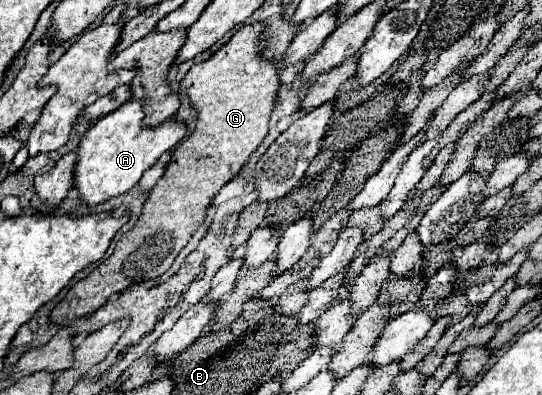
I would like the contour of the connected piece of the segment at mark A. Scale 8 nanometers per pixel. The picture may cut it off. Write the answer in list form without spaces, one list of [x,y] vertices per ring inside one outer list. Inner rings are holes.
[[[128,100],[118,110],[102,116],[82,138],[78,148],[78,164],[74,172],[74,184],[78,198],[88,206],[96,206],[108,198],[126,194],[138,184],[142,174],[158,160],[160,154],[172,150],[182,138],[186,138],[186,124],[176,118],[166,120],[154,128],[142,124],[144,110],[140,100]]]

